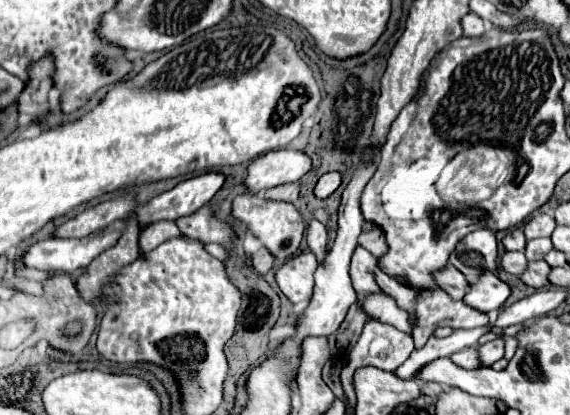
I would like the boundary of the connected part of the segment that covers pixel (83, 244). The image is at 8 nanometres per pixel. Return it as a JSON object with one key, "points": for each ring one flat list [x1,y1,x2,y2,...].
{"points":[[114,223,114,225,108,225,106,229,102,231,96,231,84,239,44,239,44,241,36,241,32,243,24,255,18,259,22,265,26,267,34,267,34,269,40,269,40,271,68,271,68,273,74,273,78,269,84,269,98,253,106,251,110,245,114,245,114,241,120,237,122,233,122,223]]}

